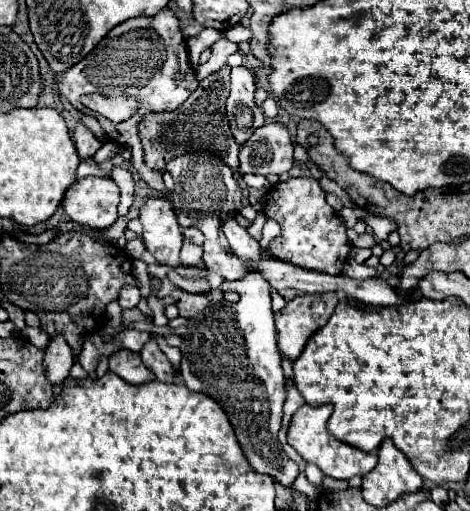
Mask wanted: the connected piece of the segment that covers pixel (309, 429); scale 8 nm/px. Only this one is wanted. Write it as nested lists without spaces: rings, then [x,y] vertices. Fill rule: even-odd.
[[[303,405],[291,419],[291,425],[287,431],[287,443],[307,463],[315,463],[325,475],[329,475],[333,479],[351,479],[355,475],[367,475],[377,465],[377,453],[365,453],[361,449],[353,449],[351,445],[345,445],[345,443],[333,439],[327,433],[327,421],[329,421],[331,413],[333,413],[331,405],[321,405],[321,407]]]

